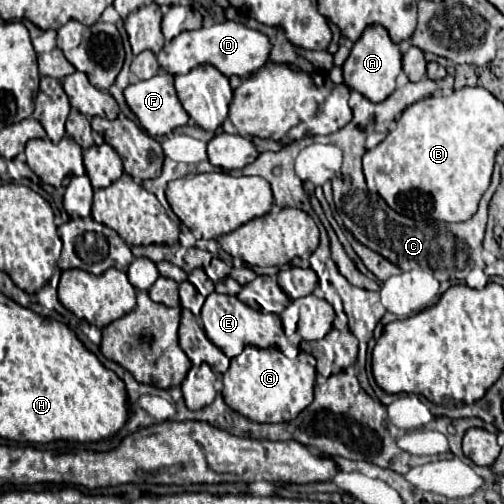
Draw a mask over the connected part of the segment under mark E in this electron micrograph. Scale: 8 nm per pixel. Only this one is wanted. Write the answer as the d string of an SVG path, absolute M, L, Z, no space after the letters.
M211 293L205 299L200 313L201 325L209 337L209 341L219 347L229 359L239 355L243 351L243 347L253 345L253 347L277 347L277 349L285 349L289 345L285 333L283 333L283 325L279 315L265 315L259 313L247 305L243 305L243 301L239 301L237 297L231 295L219 295L219 293Z

